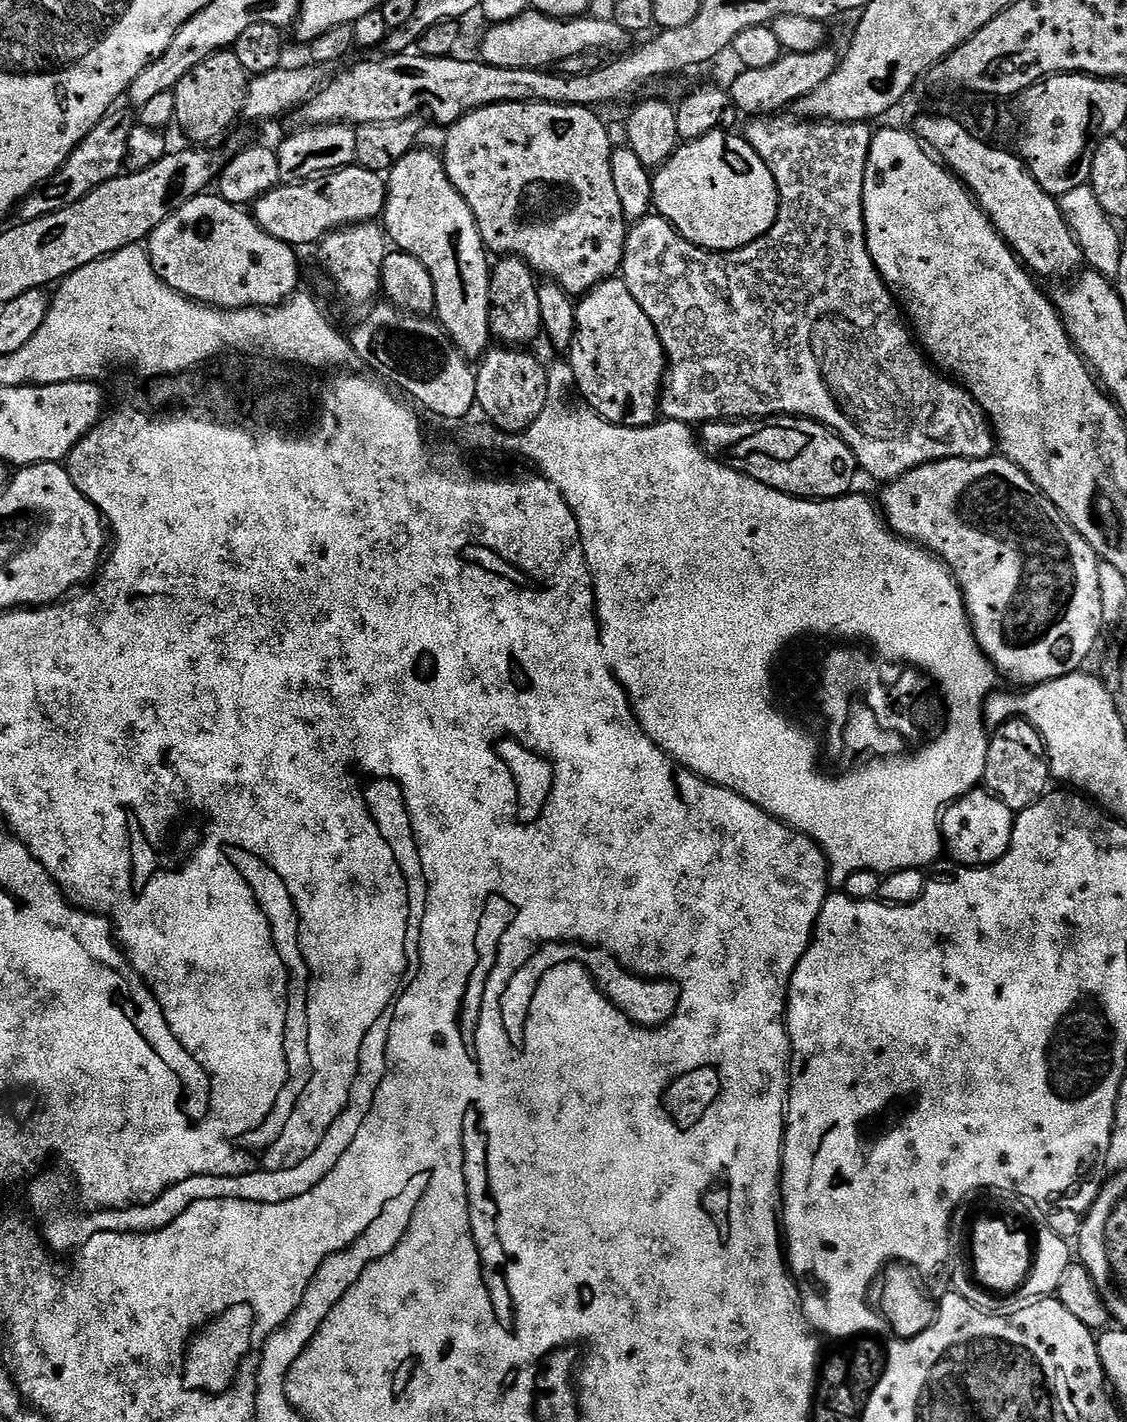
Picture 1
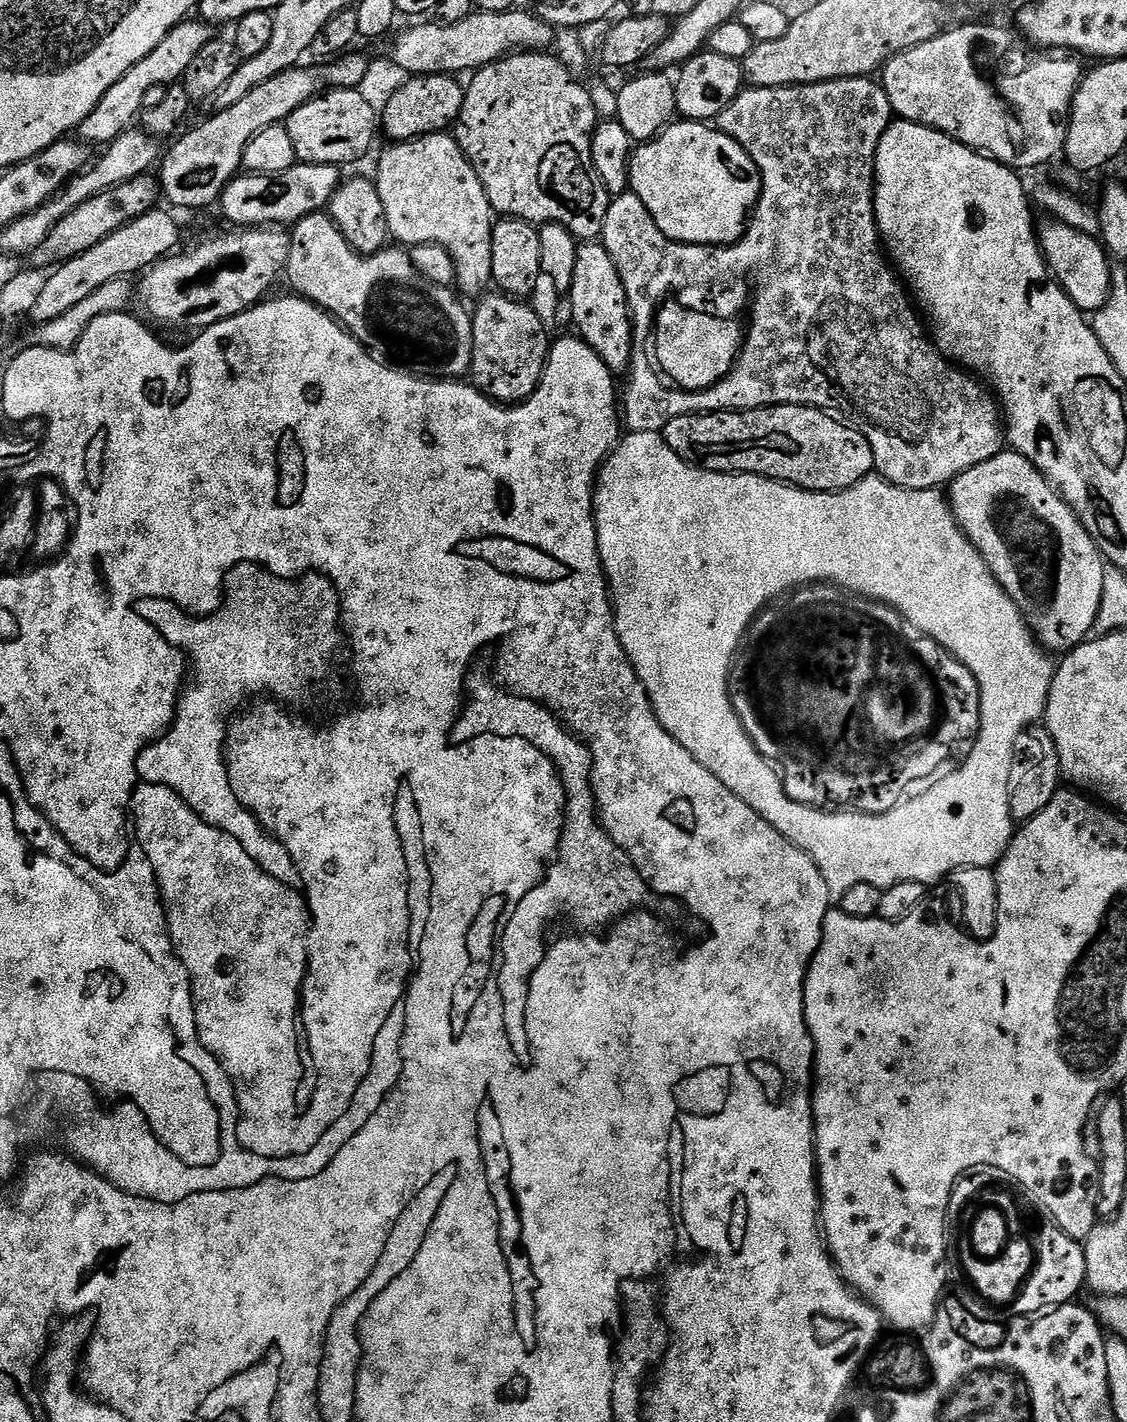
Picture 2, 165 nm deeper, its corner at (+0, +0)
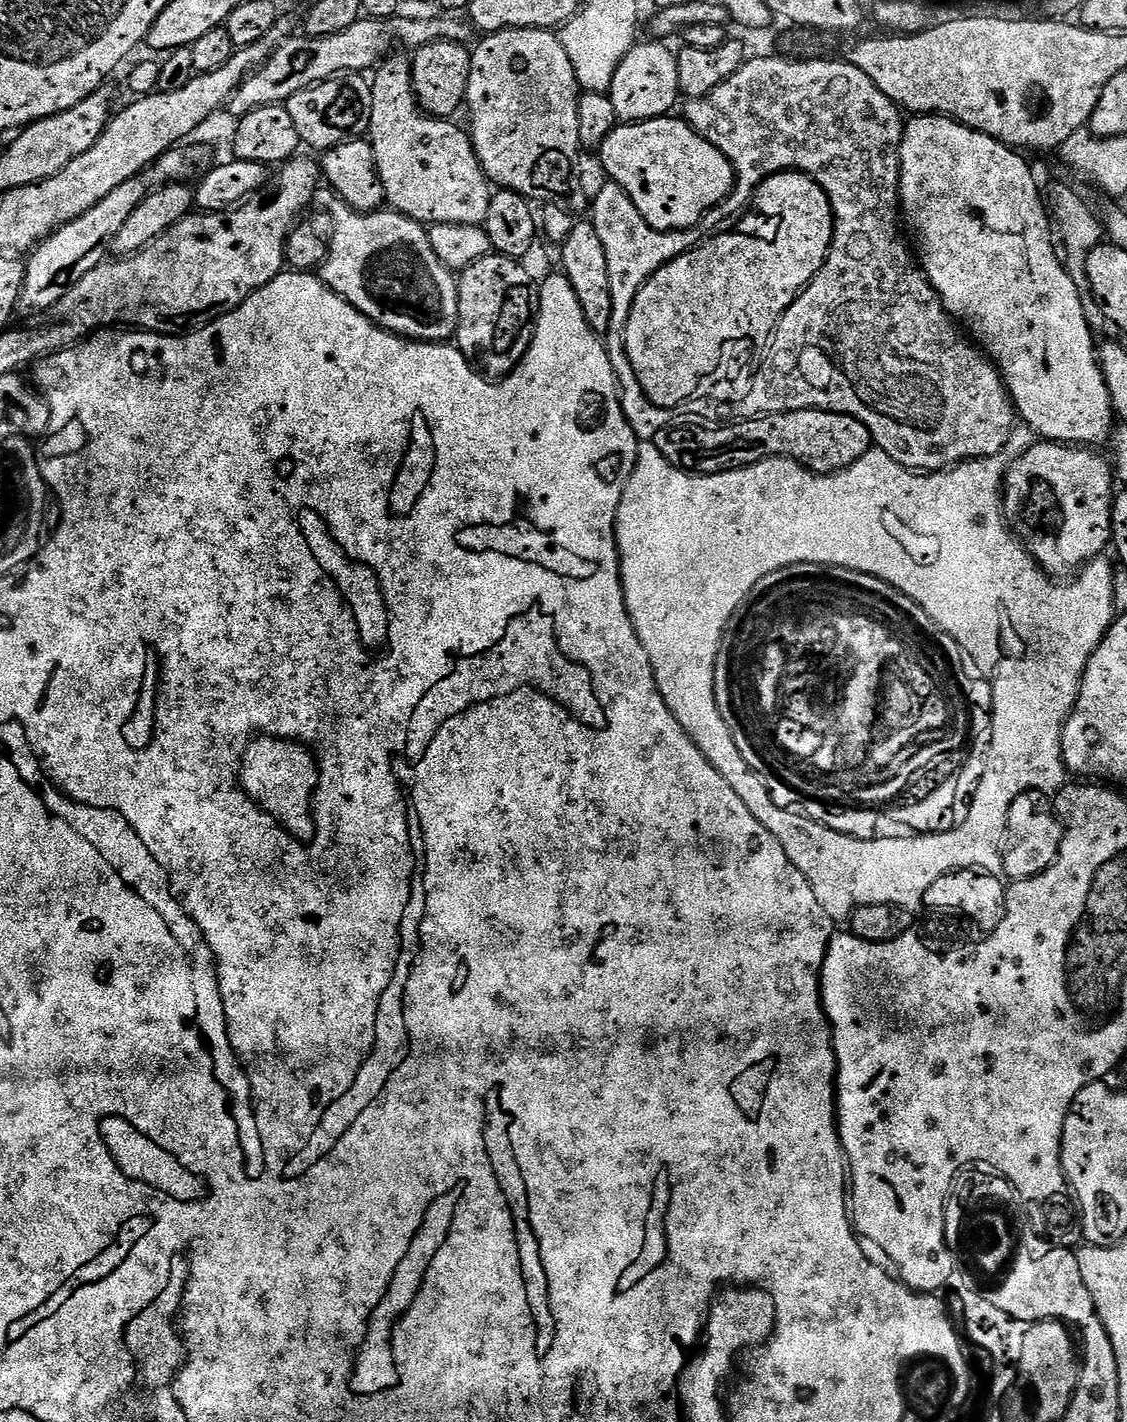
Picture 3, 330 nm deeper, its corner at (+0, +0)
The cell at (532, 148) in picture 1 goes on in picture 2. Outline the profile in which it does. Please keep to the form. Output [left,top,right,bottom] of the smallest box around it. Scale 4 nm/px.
[454,50,610,242]

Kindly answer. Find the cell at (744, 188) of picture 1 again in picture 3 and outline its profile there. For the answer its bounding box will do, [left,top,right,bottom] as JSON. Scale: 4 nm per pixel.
[598,115,738,232]

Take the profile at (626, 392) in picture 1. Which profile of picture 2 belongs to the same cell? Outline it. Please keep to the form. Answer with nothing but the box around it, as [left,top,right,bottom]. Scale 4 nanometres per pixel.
[570,242,632,373]

